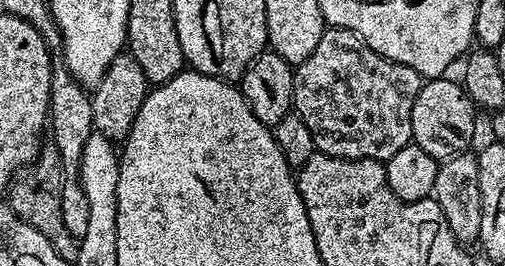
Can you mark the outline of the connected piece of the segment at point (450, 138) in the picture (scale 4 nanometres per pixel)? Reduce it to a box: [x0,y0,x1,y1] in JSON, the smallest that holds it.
[411,76,475,160]

